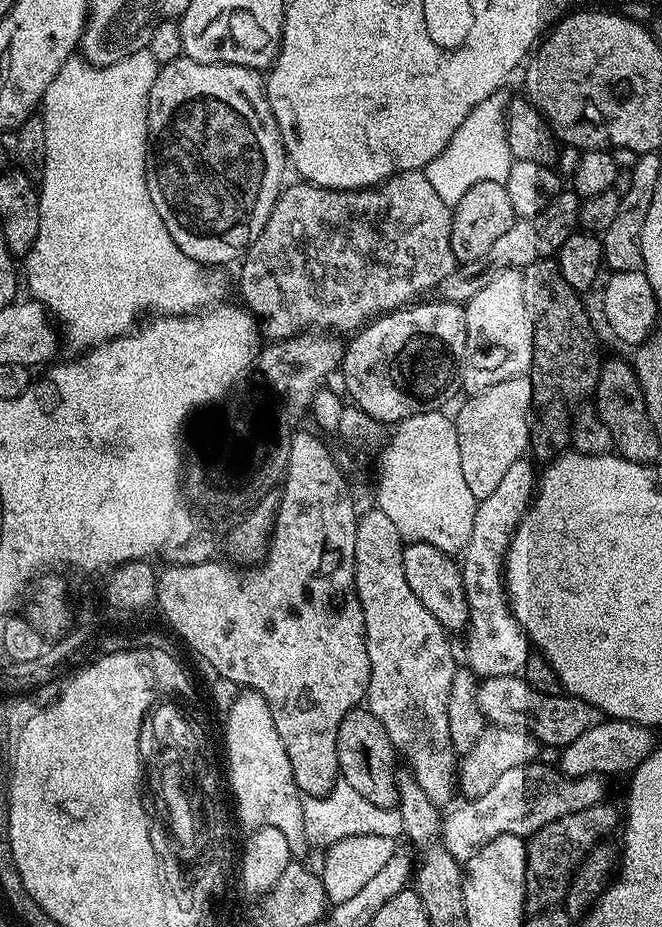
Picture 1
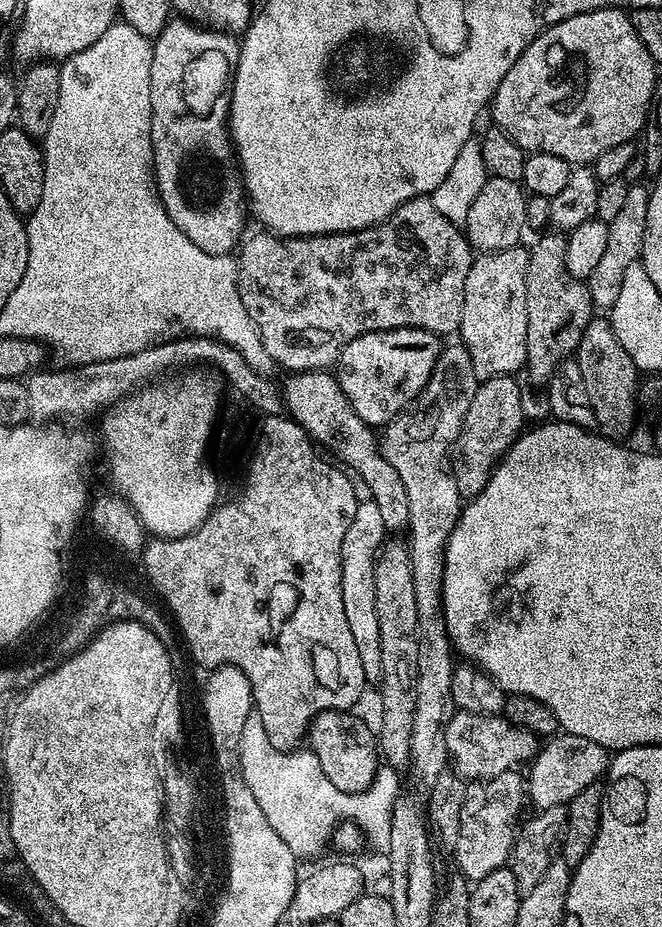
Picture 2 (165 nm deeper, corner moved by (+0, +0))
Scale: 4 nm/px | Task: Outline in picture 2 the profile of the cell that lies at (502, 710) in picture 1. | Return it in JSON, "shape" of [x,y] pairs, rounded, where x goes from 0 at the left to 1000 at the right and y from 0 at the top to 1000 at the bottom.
{"shape":[[[693,766],[680,775],[680,783],[674,783],[674,805],[680,817],[681,832],[687,833],[701,844],[724,844],[758,835],[760,833],[775,832],[793,820],[802,821],[813,810],[811,791],[802,785],[793,785],[790,781],[776,781],[766,772],[751,770],[748,772],[724,772],[708,768]]]}

